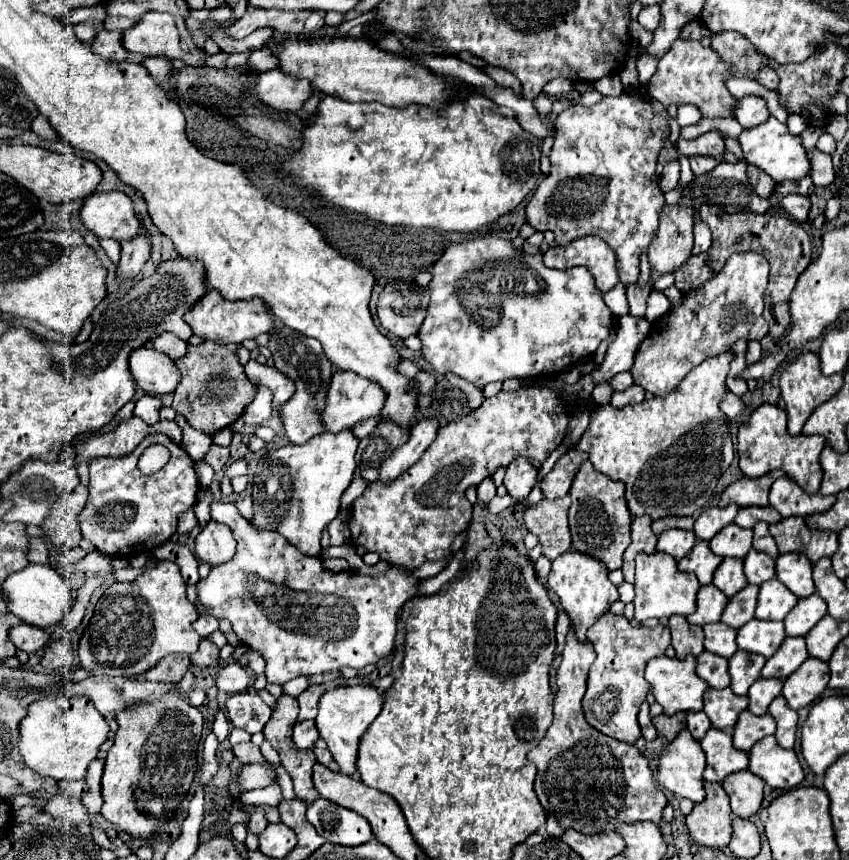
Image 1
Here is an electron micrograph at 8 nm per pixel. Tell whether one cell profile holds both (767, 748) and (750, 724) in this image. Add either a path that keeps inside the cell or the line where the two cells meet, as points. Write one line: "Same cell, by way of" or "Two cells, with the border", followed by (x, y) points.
Two cells, with the border (747, 752), (750, 752), (750, 749), (760, 739), (775, 735)

